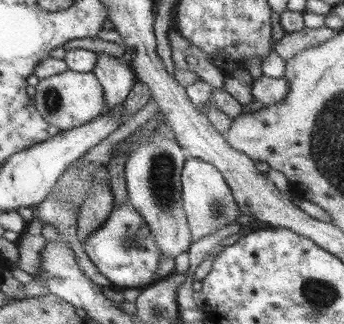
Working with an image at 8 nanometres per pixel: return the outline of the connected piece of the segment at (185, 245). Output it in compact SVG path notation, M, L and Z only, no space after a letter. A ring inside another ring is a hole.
M155 137L153 141L133 149L126 157L124 177L128 200L135 210L143 215L151 234L159 245L159 251L165 256L177 257L188 252L192 244L191 230L187 224L187 214L181 198L182 182L180 175L189 158L189 153L174 139Z

